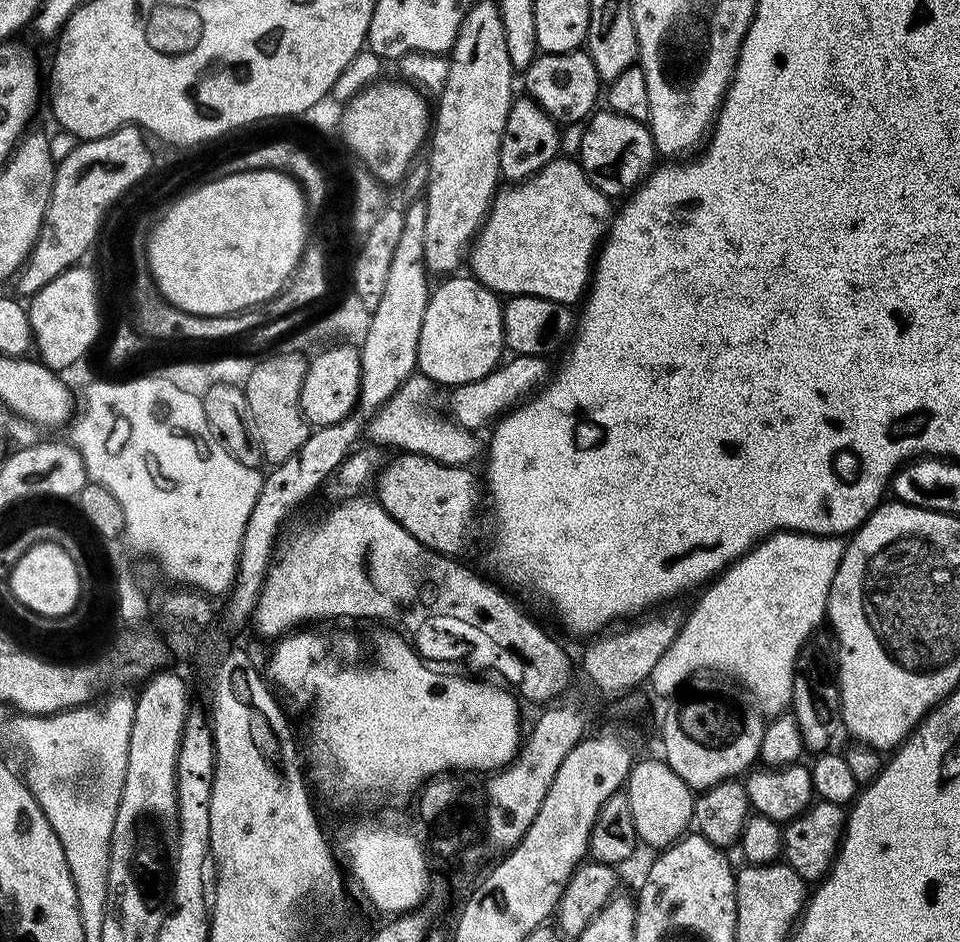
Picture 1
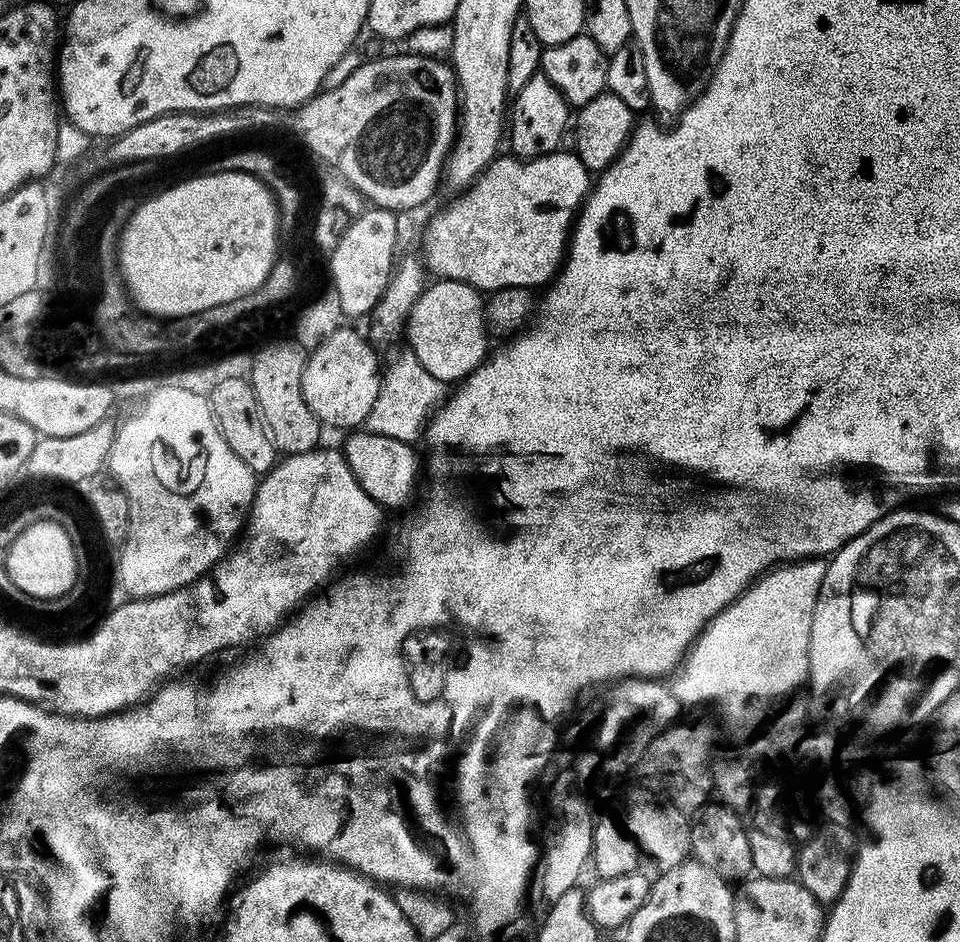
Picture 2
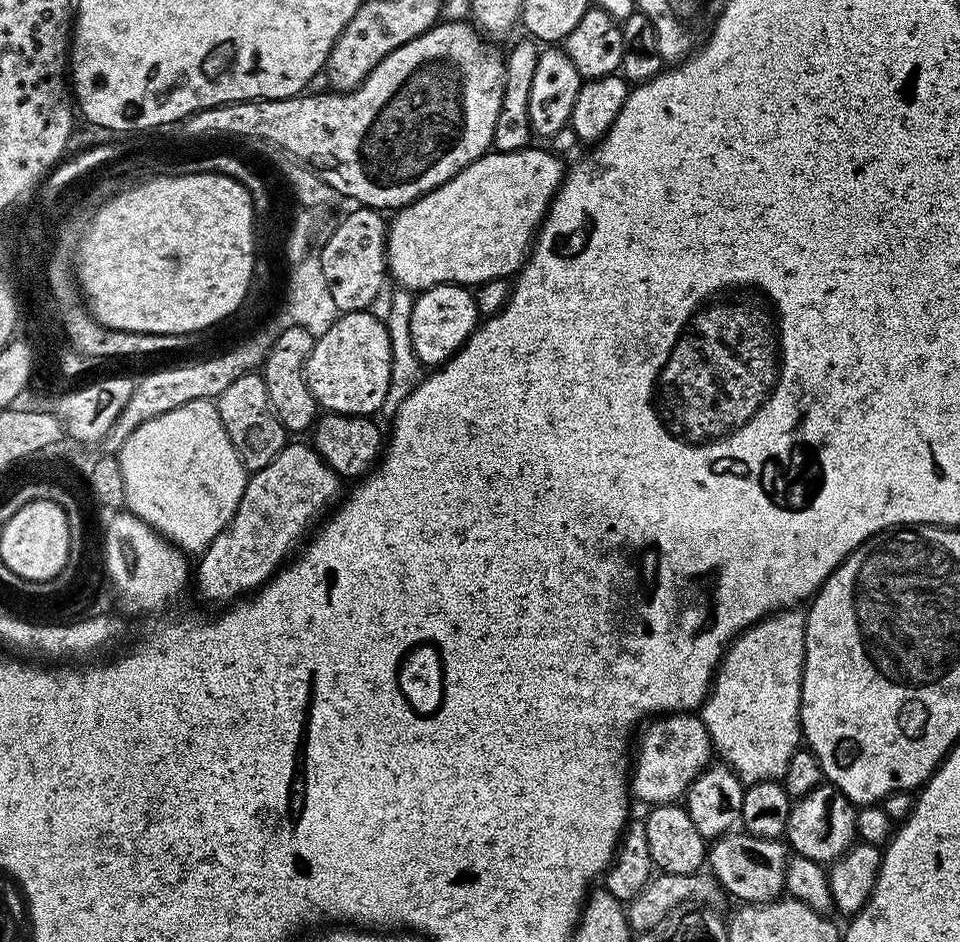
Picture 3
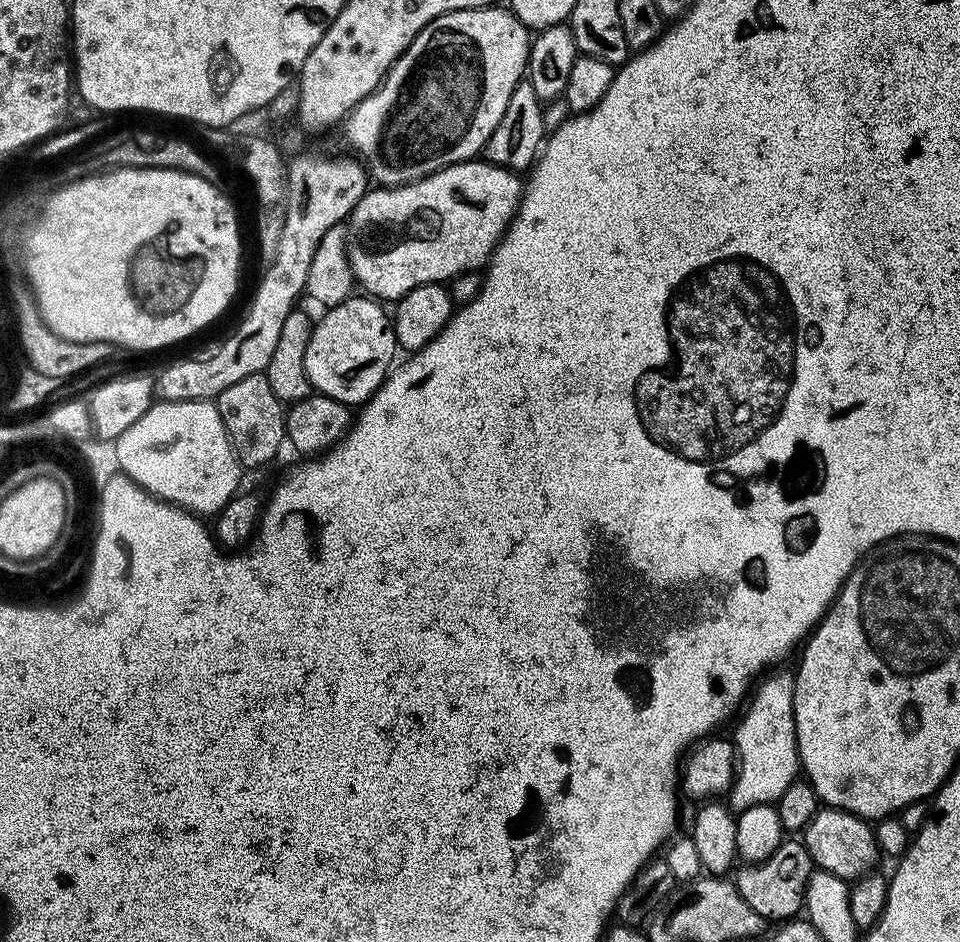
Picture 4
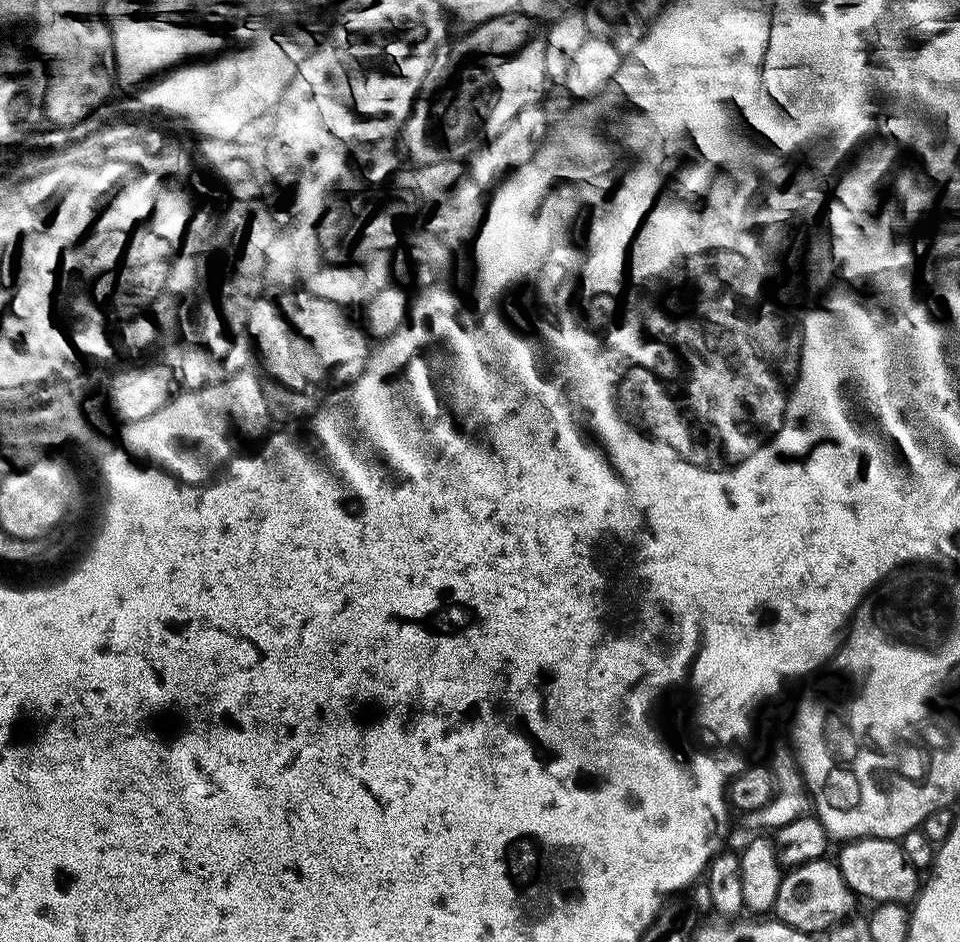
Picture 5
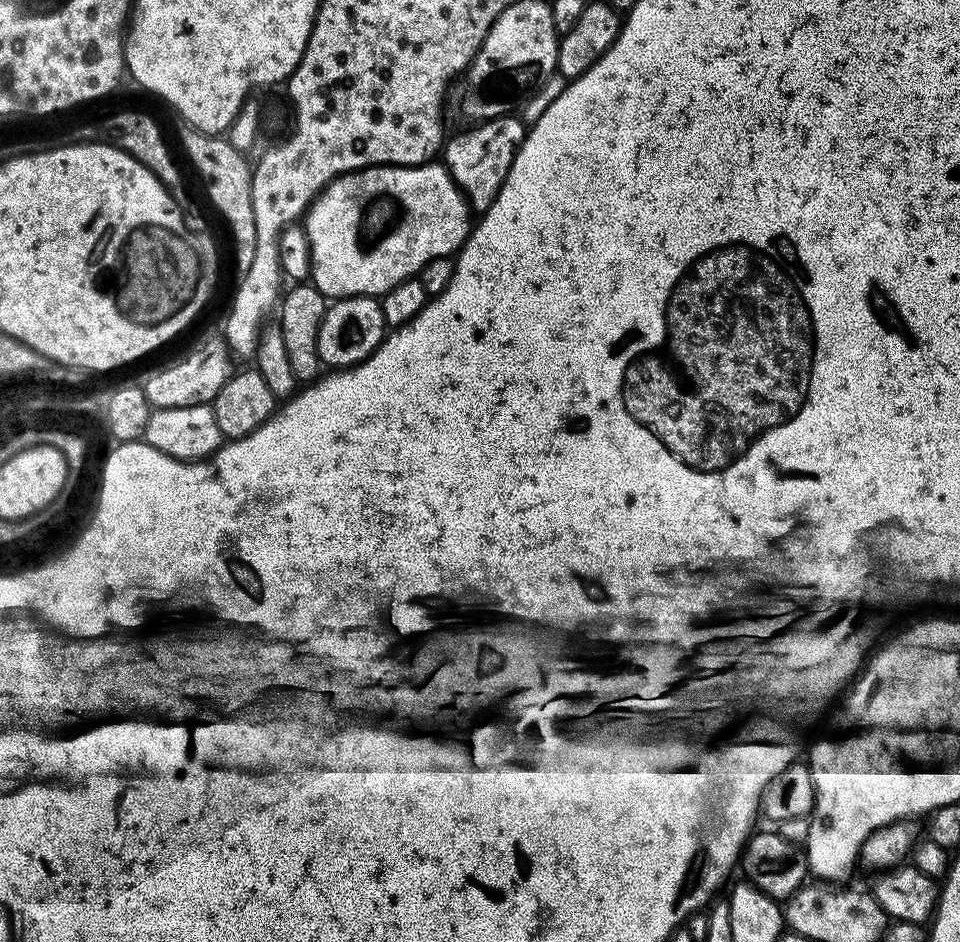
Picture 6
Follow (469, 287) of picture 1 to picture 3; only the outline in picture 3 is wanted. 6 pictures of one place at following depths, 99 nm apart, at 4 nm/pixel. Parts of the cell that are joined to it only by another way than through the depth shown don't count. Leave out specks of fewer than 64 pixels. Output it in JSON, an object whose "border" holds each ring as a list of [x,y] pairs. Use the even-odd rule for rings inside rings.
{"border":[[[439,284],[424,289],[416,296],[413,317],[410,318],[413,350],[420,363],[424,366],[444,365],[467,342],[481,316],[475,295],[465,285]]]}

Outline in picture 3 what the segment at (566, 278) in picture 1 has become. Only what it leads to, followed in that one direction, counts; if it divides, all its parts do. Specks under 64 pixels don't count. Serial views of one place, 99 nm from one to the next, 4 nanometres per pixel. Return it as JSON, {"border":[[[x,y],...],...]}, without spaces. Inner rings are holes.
{"border":[[[519,148],[513,152],[498,152],[489,150],[483,156],[479,156],[470,166],[466,166],[454,178],[450,178],[442,186],[430,190],[424,196],[419,196],[413,204],[399,209],[396,216],[386,228],[386,255],[388,257],[388,276],[396,279],[395,283],[399,287],[408,289],[413,294],[419,294],[426,288],[433,288],[439,284],[462,284],[465,286],[479,286],[491,280],[503,280],[515,277],[516,273],[524,266],[524,261],[528,259],[537,231],[544,222],[544,216],[548,213],[548,207],[552,205],[556,192],[560,189],[566,175],[565,165],[560,165],[560,160],[552,152],[547,152],[544,148]]]}

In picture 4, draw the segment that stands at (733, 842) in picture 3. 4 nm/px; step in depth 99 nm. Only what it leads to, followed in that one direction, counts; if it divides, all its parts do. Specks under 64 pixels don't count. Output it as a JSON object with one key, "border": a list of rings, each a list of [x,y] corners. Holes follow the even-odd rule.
{"border":[[[788,838],[764,861],[741,863],[735,869],[734,883],[750,910],[754,910],[768,922],[787,922],[803,909],[804,891],[813,871],[814,865],[804,843],[799,839]]]}

